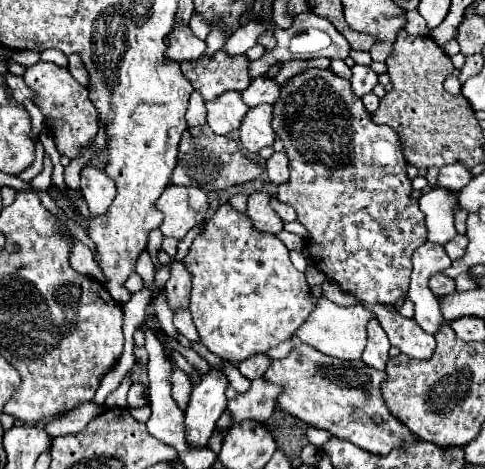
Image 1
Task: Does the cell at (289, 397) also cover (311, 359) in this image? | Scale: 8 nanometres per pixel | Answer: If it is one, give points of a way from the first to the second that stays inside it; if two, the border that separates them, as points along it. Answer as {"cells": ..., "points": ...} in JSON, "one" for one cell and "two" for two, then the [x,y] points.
{"cells":"one","points":[[301,380]]}

